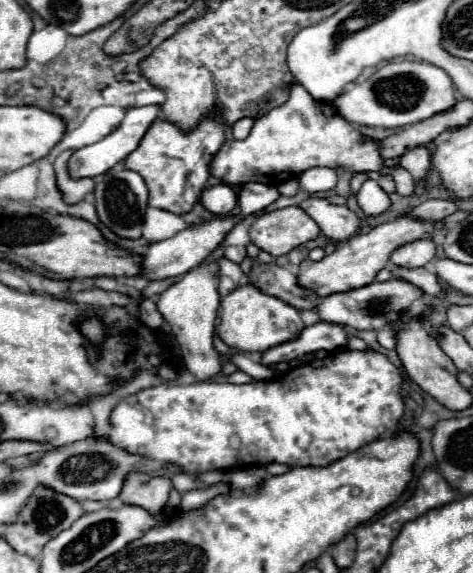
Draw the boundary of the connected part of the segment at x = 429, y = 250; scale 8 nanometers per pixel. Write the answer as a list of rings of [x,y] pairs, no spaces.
[[[421,239],[395,249],[389,261],[395,267],[413,269],[413,267],[425,267],[427,263],[433,261],[433,257],[435,257],[435,243],[431,239]]]

